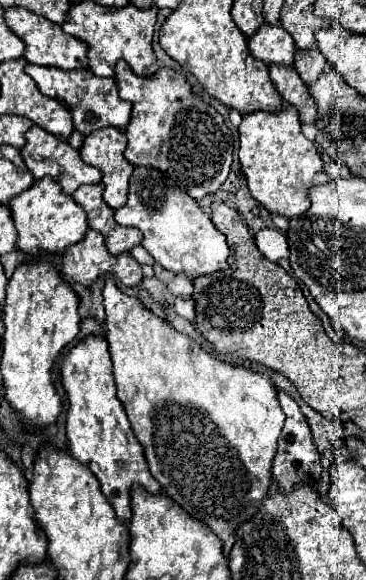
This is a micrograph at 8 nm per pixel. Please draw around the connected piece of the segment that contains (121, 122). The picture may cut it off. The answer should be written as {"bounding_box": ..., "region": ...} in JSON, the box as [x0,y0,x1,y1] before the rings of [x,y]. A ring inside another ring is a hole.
{"bounding_box":[25,63,131,135],"region":[[[27,63],[25,71],[29,77],[37,83],[39,91],[63,105],[69,107],[73,115],[73,125],[81,135],[91,135],[97,129],[103,127],[115,127],[119,131],[125,131],[131,119],[131,103],[121,101],[117,95],[117,85],[111,77],[99,79],[91,73],[91,69],[77,69],[77,71],[63,71],[57,67],[41,67]]]}

